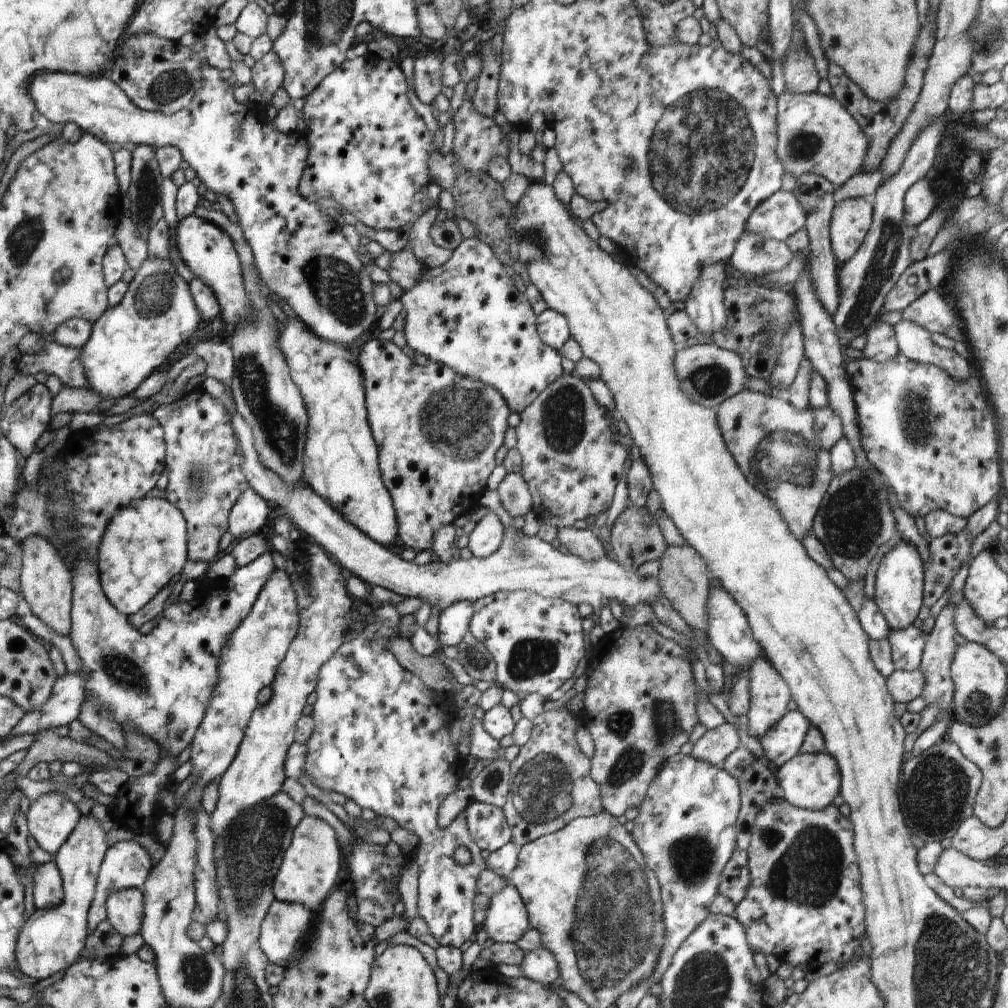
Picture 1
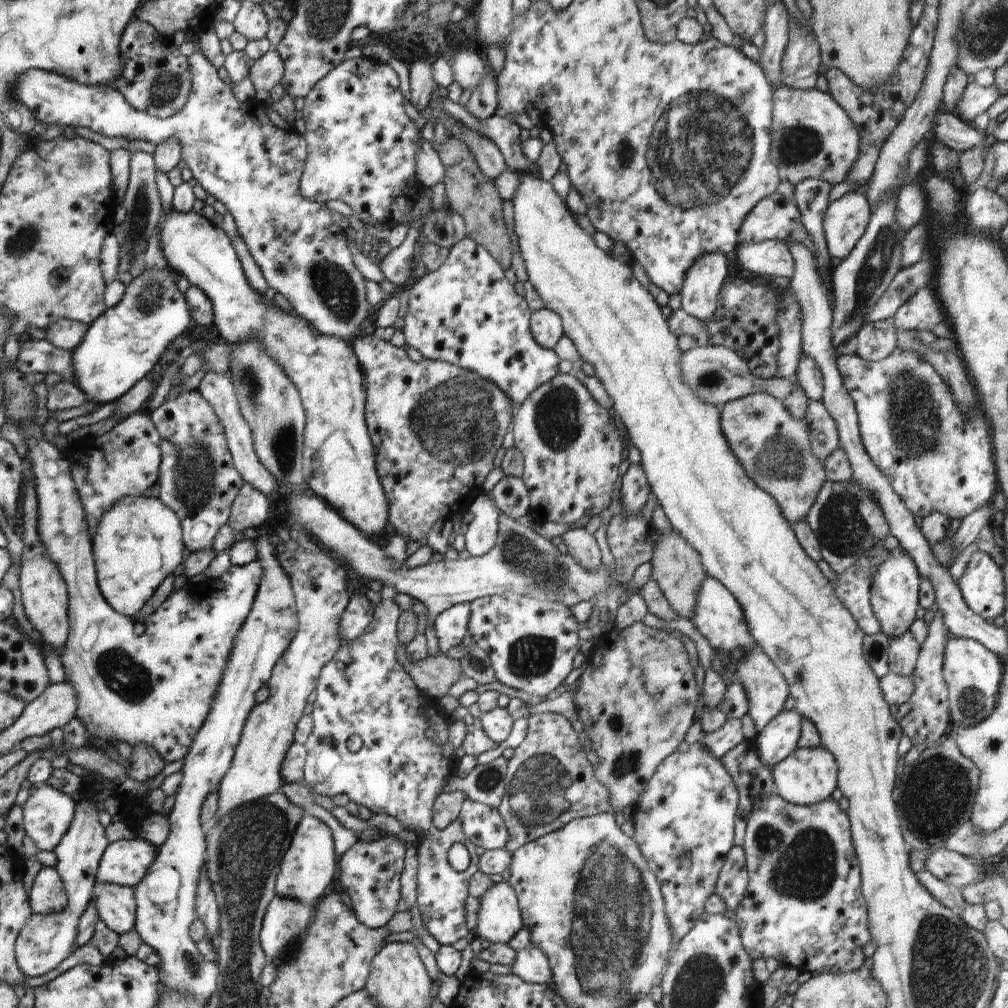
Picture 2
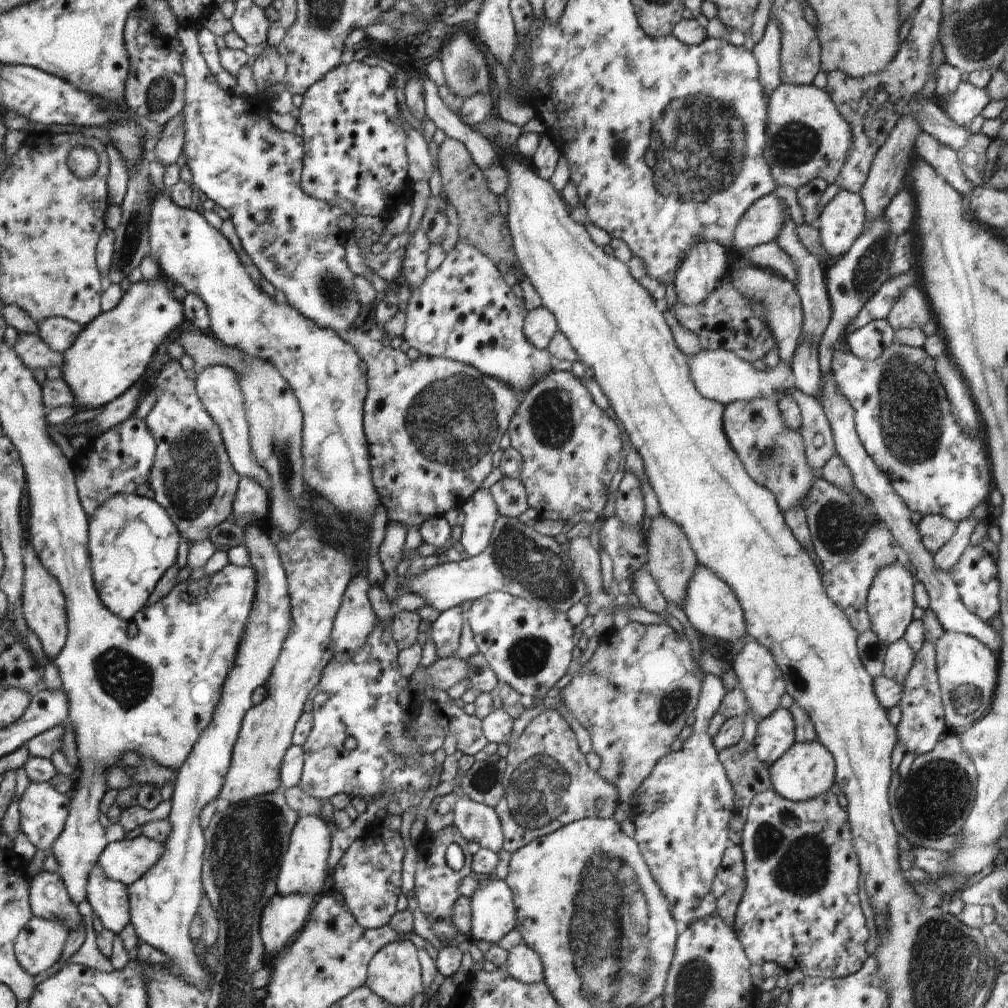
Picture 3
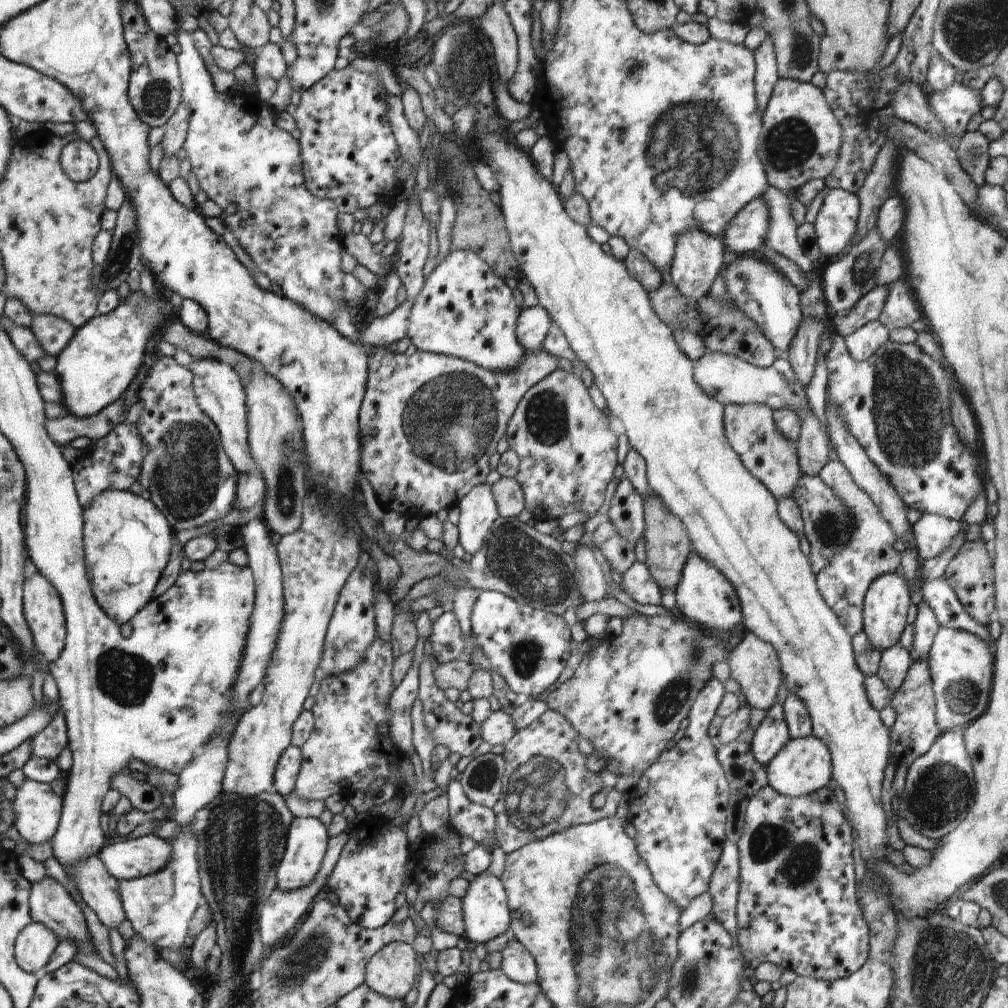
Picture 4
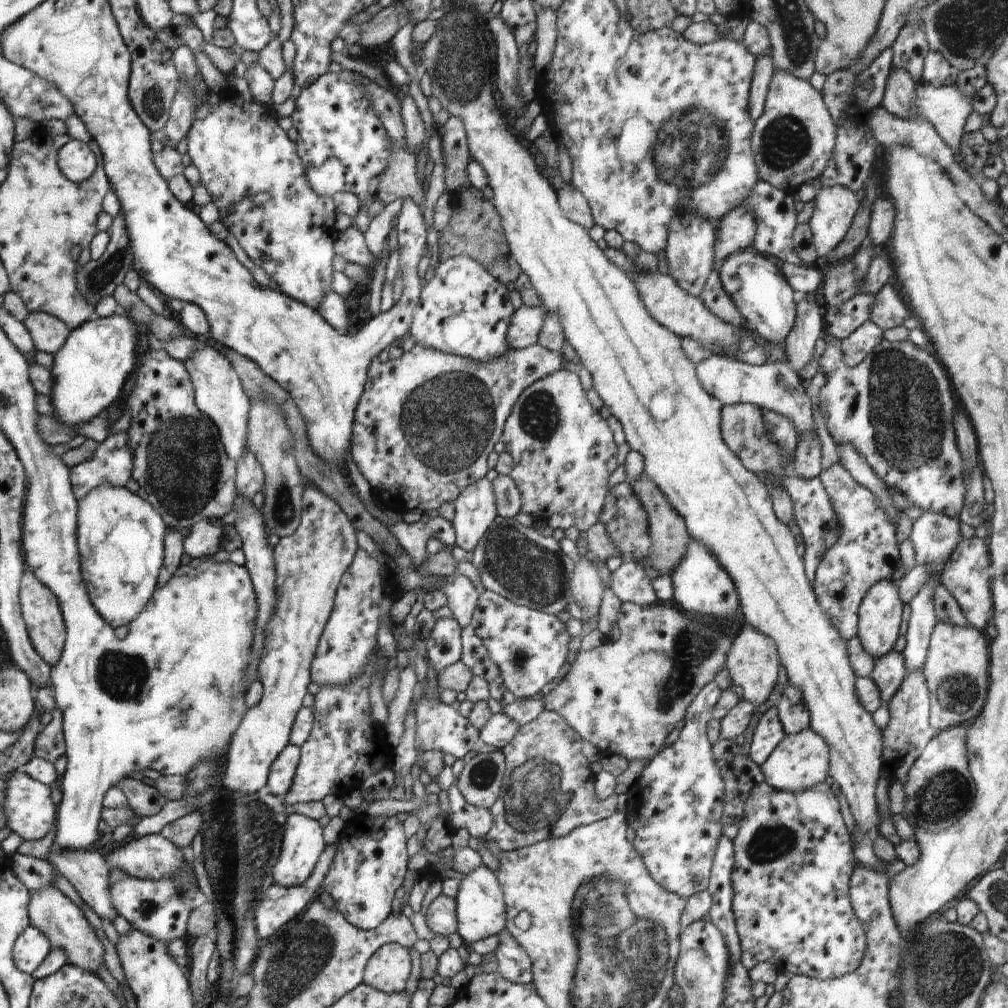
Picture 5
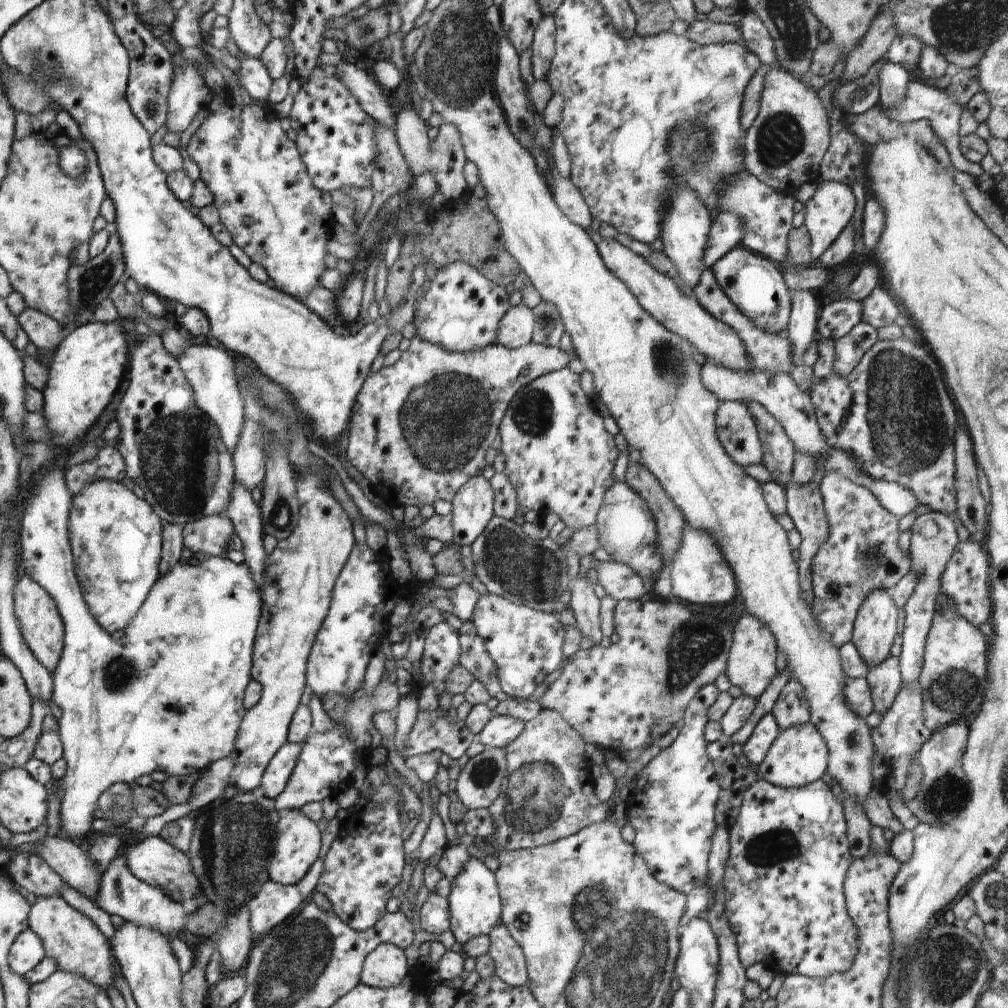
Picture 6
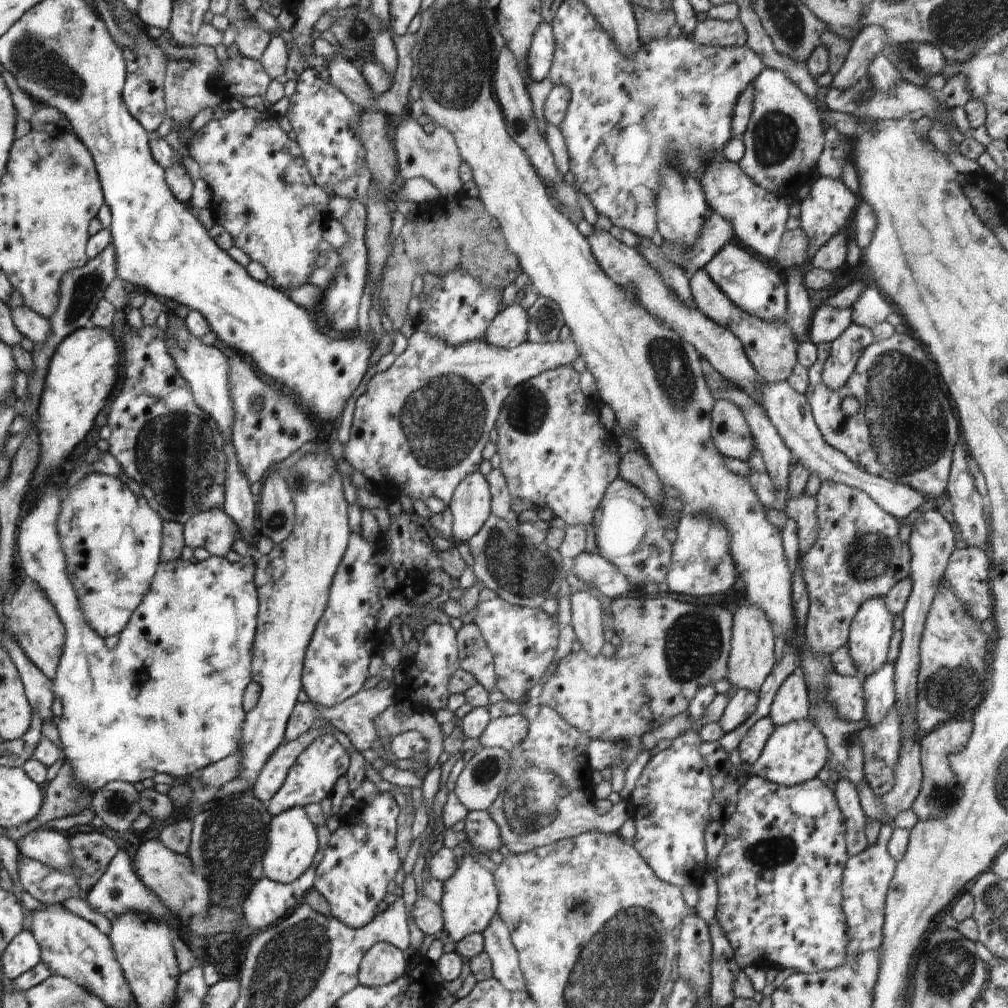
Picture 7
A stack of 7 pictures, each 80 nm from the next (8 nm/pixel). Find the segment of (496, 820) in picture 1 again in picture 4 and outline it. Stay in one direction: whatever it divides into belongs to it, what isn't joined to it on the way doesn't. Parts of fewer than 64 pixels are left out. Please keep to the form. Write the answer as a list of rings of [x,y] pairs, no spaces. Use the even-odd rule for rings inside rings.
[[[452,779],[447,787],[449,827],[460,836],[470,836],[476,845],[492,849],[495,842],[495,814],[492,809],[473,803],[464,792],[461,782]]]

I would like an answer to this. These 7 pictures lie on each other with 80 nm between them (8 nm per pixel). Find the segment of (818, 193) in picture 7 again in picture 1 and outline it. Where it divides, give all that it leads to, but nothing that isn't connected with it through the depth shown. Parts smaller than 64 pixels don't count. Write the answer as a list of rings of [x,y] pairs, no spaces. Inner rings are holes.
[[[867,197],[836,204],[830,220],[830,240],[836,261],[846,264],[858,252],[870,230],[872,218],[872,201]]]

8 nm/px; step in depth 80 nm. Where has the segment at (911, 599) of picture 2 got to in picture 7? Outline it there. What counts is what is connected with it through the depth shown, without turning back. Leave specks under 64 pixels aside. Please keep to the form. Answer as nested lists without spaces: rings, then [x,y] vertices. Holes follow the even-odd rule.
[[[882,598],[865,600],[854,615],[854,620],[849,626],[847,645],[856,670],[864,675],[864,678],[873,675],[874,672],[882,668],[888,661],[889,644],[891,636],[895,631],[894,624],[892,623],[894,617]]]

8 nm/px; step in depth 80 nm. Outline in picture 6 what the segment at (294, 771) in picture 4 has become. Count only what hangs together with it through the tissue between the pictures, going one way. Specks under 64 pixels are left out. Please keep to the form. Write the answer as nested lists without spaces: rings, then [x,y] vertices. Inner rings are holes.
[[[286,743],[278,752],[264,772],[261,788],[265,789],[265,794],[269,798],[276,799],[280,792],[286,789],[292,772],[299,760],[302,751],[302,744]]]

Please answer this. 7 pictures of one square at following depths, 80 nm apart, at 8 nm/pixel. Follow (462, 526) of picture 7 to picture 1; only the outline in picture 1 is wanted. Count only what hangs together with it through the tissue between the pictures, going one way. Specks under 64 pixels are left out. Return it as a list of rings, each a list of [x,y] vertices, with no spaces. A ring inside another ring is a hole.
[[[488,509],[486,516],[474,526],[470,534],[468,548],[472,551],[473,557],[488,558],[500,548],[502,538],[504,538],[504,524],[500,522],[498,516]]]

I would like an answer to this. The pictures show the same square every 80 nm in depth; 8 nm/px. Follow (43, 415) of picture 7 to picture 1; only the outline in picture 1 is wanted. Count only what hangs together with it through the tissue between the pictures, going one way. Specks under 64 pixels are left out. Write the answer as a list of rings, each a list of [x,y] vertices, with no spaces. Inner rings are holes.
[[[147,258],[142,262],[138,272],[135,273],[134,279],[129,283],[124,299],[117,306],[110,307],[105,315],[93,325],[93,334],[90,336],[89,343],[82,348],[82,364],[86,368],[86,378],[90,380],[90,389],[98,392],[105,400],[108,400],[108,398],[117,400],[132,395],[152,375],[152,372],[162,364],[162,360],[166,360],[174,352],[174,348],[178,344],[182,344],[186,338],[191,337],[190,334],[196,330],[196,326],[200,322],[200,316],[202,314],[198,312],[197,302],[194,301],[193,293],[190,292],[190,284],[186,280],[182,280],[182,276],[178,274],[173,262],[162,260],[162,258]]]

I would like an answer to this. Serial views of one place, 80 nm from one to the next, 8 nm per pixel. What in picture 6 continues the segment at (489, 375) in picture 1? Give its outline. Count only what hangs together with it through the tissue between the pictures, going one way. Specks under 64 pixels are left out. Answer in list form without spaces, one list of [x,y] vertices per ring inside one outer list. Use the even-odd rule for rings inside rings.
[[[465,261],[452,262],[438,269],[432,281],[428,281],[425,287],[420,290],[415,308],[413,323],[416,328],[416,336],[430,342],[438,344],[448,352],[476,352],[484,350],[496,344],[494,340],[498,338],[498,326],[502,316],[506,316],[511,308],[510,295],[498,284],[491,282],[482,272],[478,272],[472,264]]]

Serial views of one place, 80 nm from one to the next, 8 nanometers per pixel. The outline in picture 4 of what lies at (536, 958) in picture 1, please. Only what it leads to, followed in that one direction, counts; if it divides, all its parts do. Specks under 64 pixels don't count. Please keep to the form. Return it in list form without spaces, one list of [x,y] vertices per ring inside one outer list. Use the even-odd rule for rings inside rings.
[[[516,939],[508,941],[500,954],[500,969],[510,980],[524,984],[537,982],[536,961],[521,942]]]

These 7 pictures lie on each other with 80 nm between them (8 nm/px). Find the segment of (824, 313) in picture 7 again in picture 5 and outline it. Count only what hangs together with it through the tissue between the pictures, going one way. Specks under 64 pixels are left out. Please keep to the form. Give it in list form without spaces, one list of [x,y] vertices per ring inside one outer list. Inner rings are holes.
[[[858,293],[840,308],[830,307],[824,316],[824,333],[842,341],[870,318],[874,294]]]

